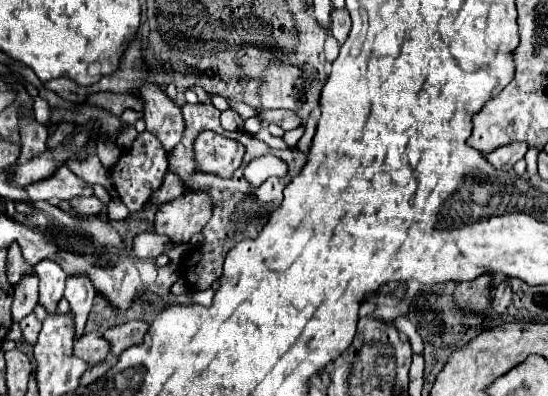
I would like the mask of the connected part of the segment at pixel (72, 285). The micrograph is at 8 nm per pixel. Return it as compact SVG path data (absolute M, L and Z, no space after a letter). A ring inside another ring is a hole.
M79 274L79 278L67 278L65 298L75 314L77 330L83 330L95 298L95 286L91 286L91 278L83 278L83 274Z

